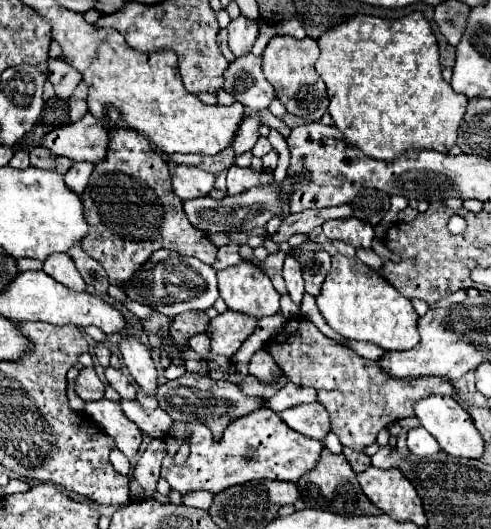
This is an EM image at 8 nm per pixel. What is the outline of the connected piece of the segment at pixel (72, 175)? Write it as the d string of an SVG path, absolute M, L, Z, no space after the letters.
M75 162L71 166L71 170L65 174L65 184L77 192L83 194L85 186L89 184L89 174L93 172L93 164L91 162Z

